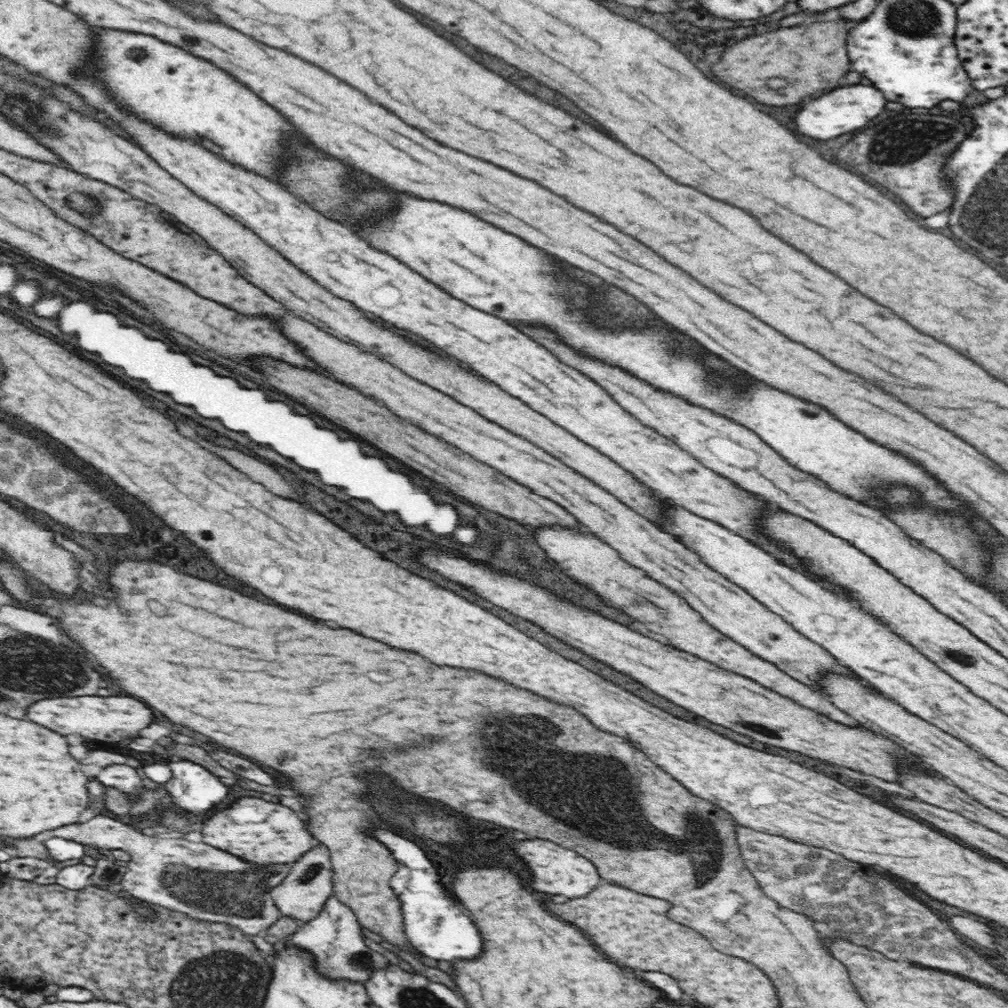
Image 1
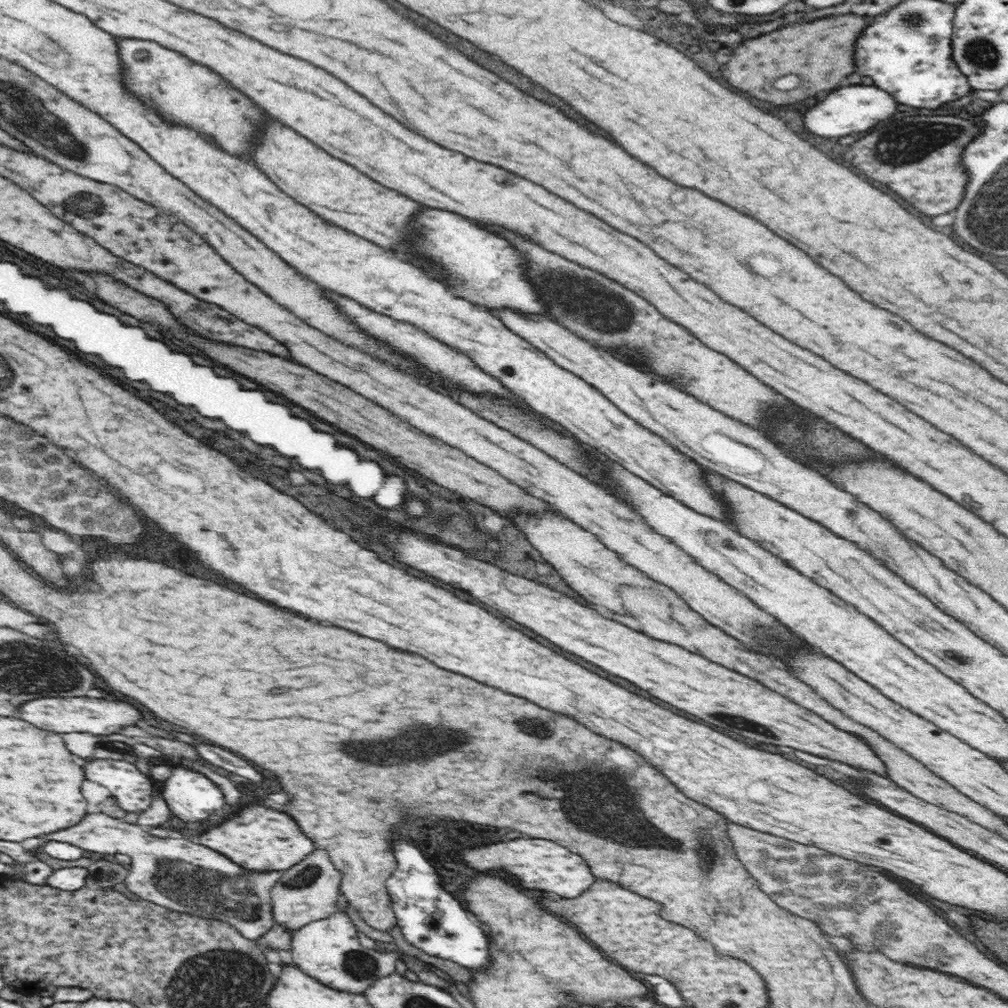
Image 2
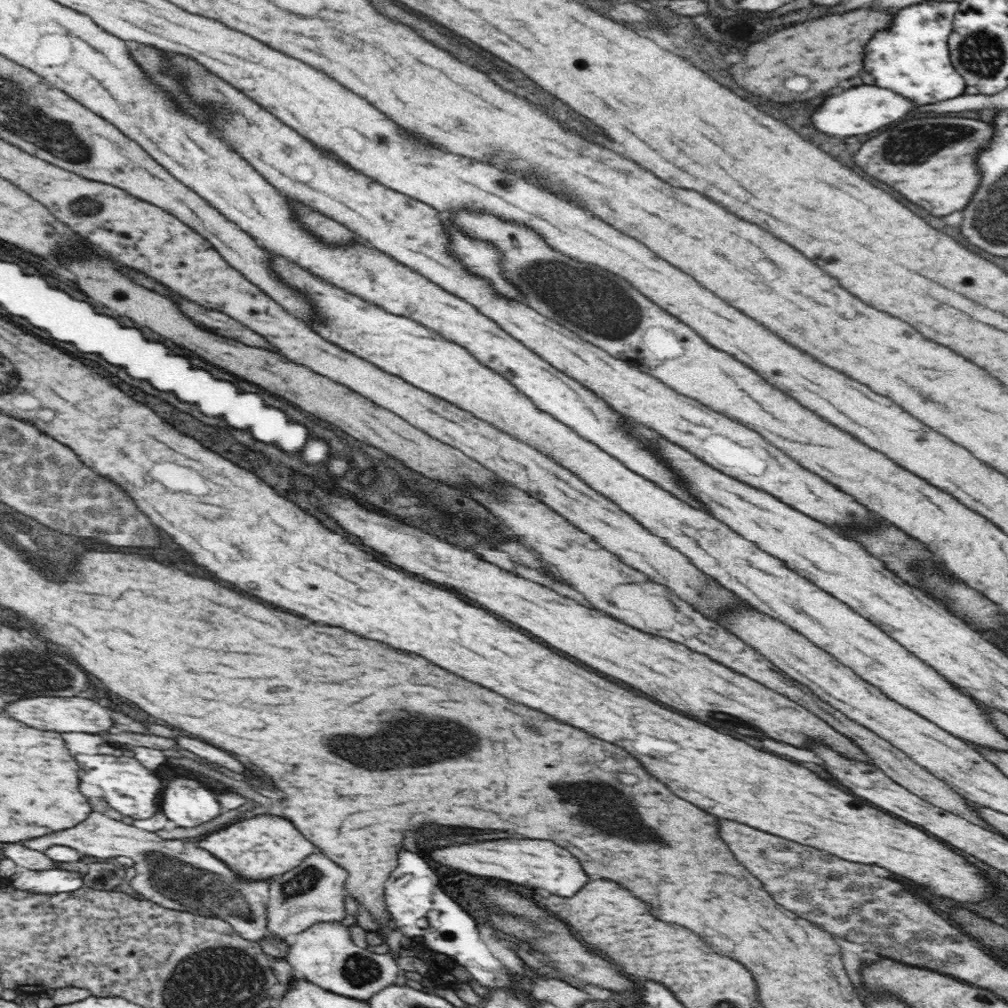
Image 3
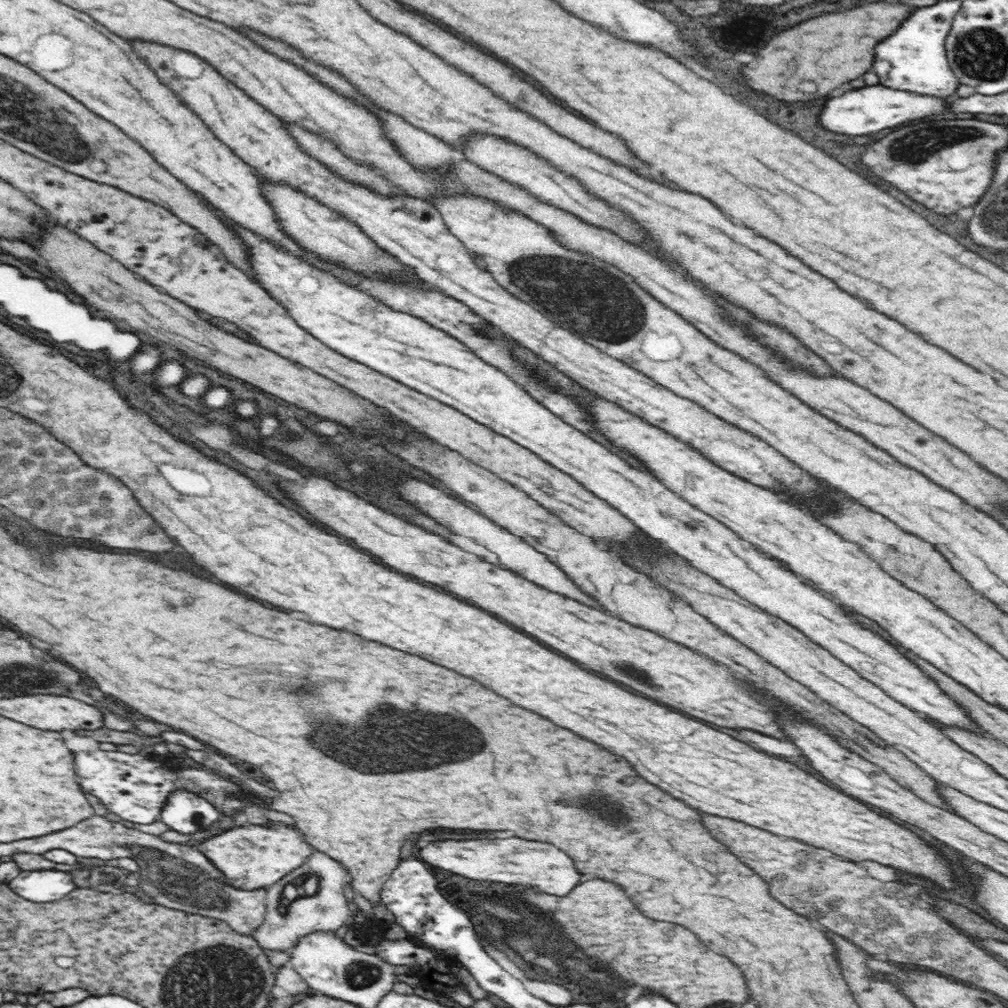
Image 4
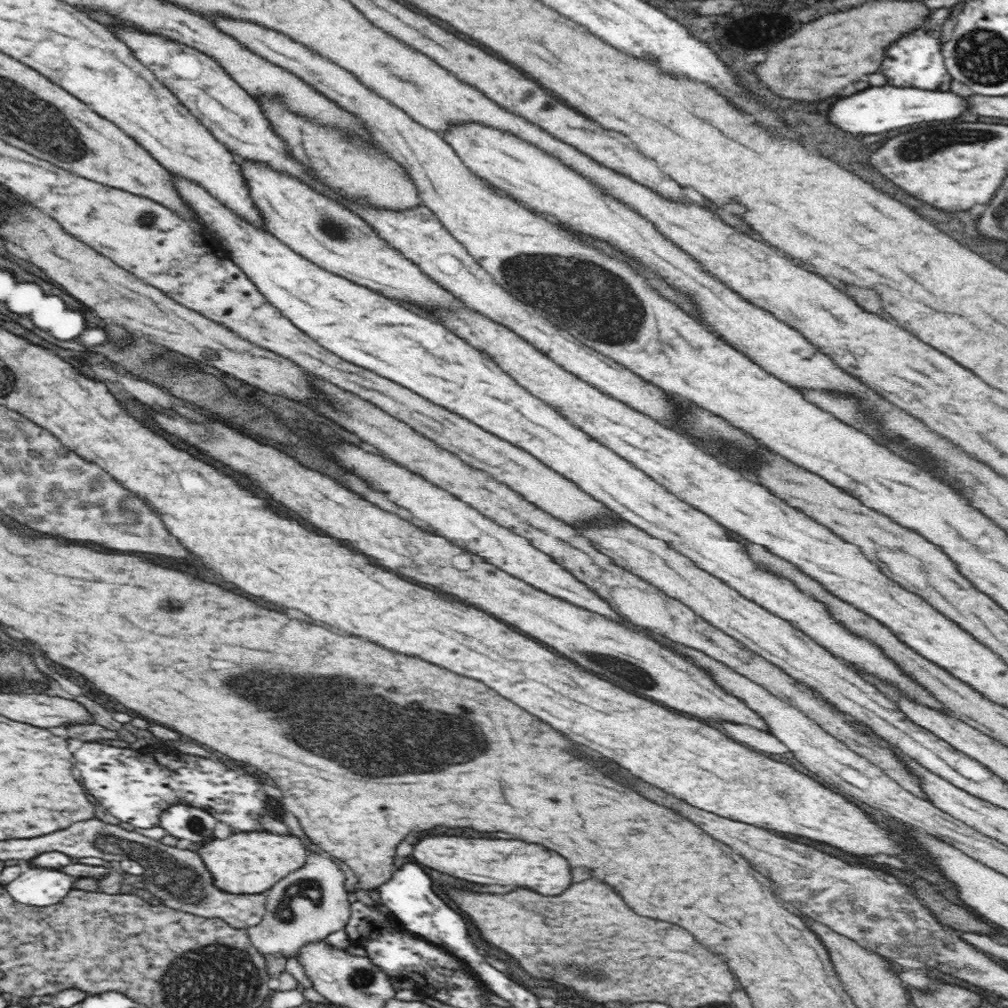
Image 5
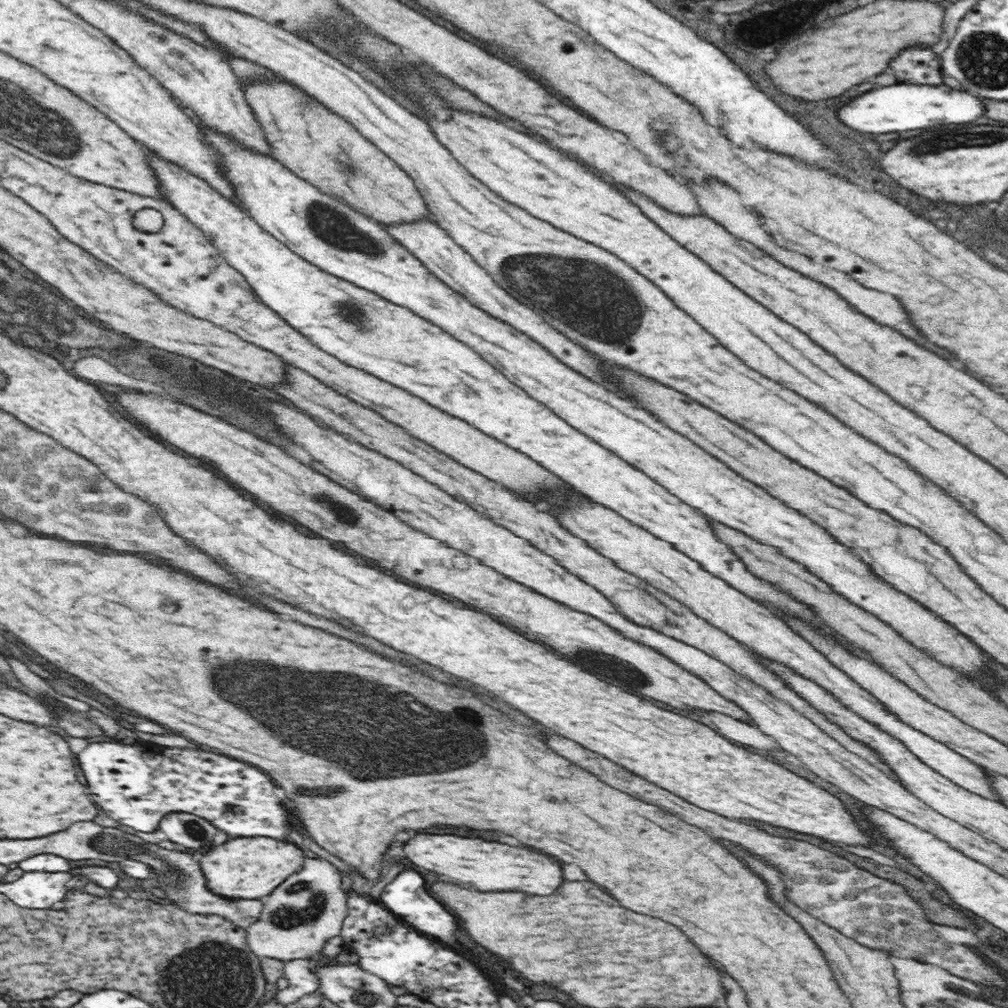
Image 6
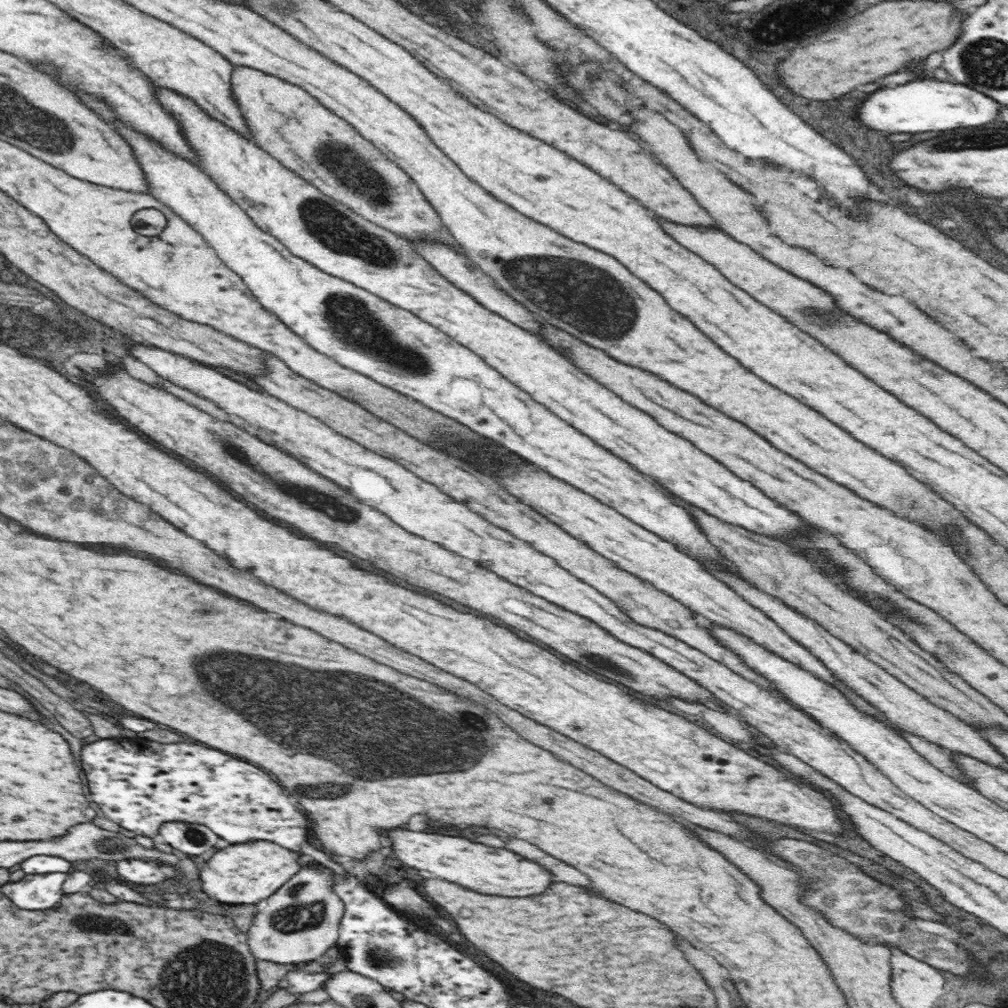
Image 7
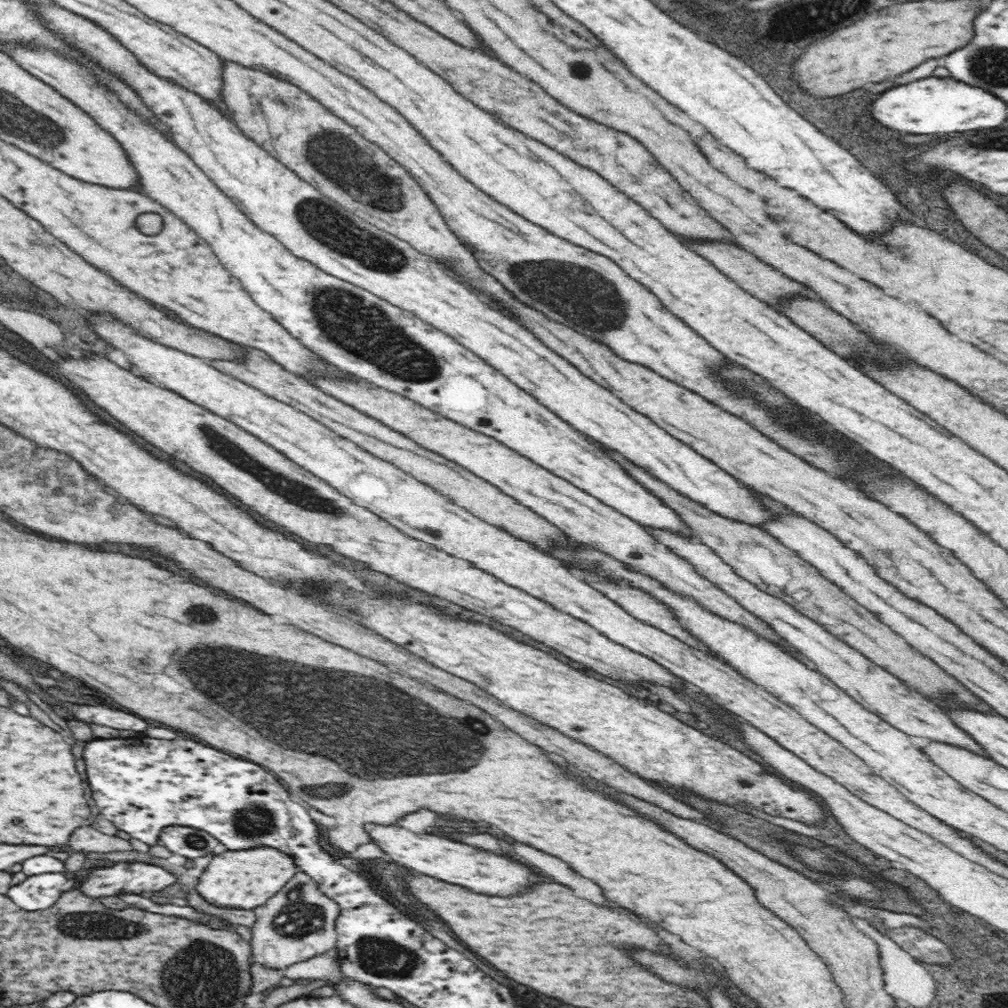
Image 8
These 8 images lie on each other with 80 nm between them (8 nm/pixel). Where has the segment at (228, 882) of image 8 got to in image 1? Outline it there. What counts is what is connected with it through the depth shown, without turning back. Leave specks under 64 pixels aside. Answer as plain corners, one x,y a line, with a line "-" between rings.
240,798
226,810
212,814
204,822
202,834
206,844
212,844
254,864
295,863
312,850
312,836
304,832
304,820
294,810
282,804
266,802
262,798

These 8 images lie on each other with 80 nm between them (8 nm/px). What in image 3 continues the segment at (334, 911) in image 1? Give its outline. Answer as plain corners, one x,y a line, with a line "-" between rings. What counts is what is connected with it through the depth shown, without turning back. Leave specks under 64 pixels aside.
332,921
313,924
304,932
292,936
286,958
294,968
295,978
306,979
324,990
368,1002
373,994
396,980
399,971
396,954
406,939
398,928
390,929
388,925
381,924
379,930
392,948
390,954
378,955
357,946
350,937
349,927
344,926
342,921

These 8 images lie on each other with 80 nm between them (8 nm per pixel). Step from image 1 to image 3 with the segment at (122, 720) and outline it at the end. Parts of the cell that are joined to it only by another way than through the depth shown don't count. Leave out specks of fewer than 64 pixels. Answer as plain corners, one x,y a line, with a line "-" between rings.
38,696
38,698
24,698
24,700
18,700
18,702
12,702
6,706
6,716
10,718
16,718
32,728
38,728
38,730
54,730
54,732
88,732
88,734
100,734
100,732
108,732
112,726
114,726
114,720
112,720
112,712
116,710
110,710
110,708
104,708
100,706
98,702
90,700
90,698
56,698
56,696

